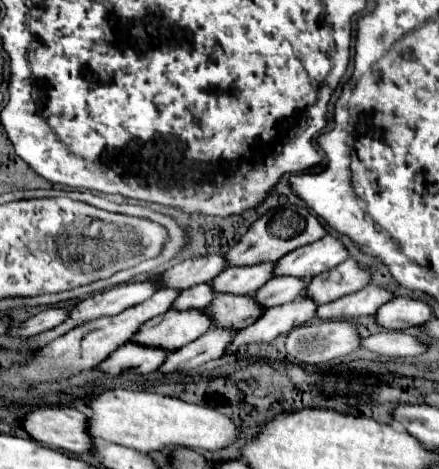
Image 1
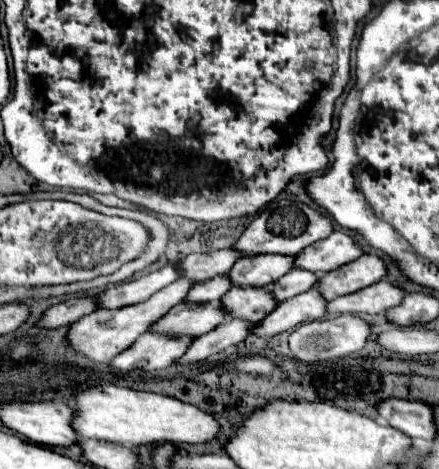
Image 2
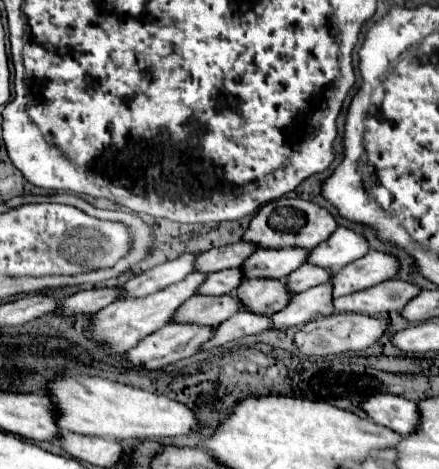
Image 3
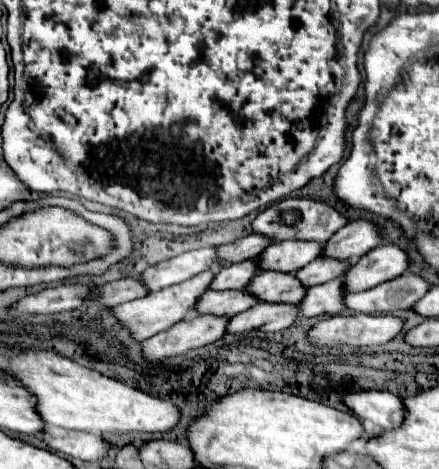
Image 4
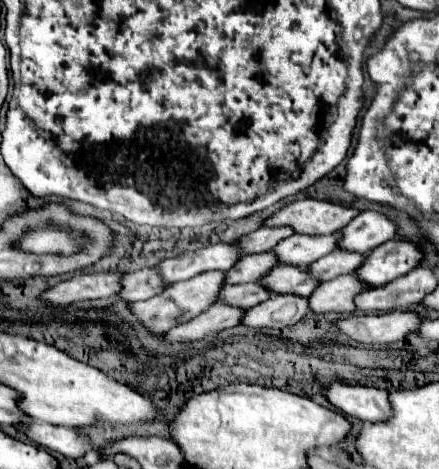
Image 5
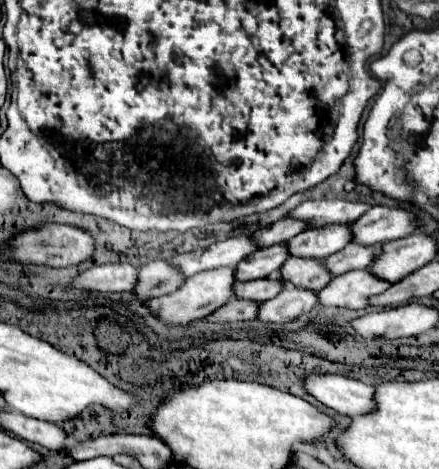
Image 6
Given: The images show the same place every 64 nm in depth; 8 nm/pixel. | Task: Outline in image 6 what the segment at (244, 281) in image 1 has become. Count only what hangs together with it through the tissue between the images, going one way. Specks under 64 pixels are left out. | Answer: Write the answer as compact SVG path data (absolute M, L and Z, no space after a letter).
M328 224L328 228L308 228L288 242L292 256L324 258L342 250L352 240L350 224Z

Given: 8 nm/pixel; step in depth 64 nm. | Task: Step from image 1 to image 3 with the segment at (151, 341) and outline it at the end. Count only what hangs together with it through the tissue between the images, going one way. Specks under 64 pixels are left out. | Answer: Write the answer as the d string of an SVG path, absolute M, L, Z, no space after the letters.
M196 294L180 306L174 322L182 322L182 324L196 322L202 326L218 326L238 310L242 310L242 304L232 294L224 294L224 296Z

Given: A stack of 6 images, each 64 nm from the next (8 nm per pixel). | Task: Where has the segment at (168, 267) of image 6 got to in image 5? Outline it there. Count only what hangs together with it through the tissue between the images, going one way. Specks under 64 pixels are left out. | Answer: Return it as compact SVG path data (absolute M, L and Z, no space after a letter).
M142 268L126 274L124 288L120 290L120 298L128 302L138 302L164 292L164 288L168 288L168 284L162 280L156 268Z

